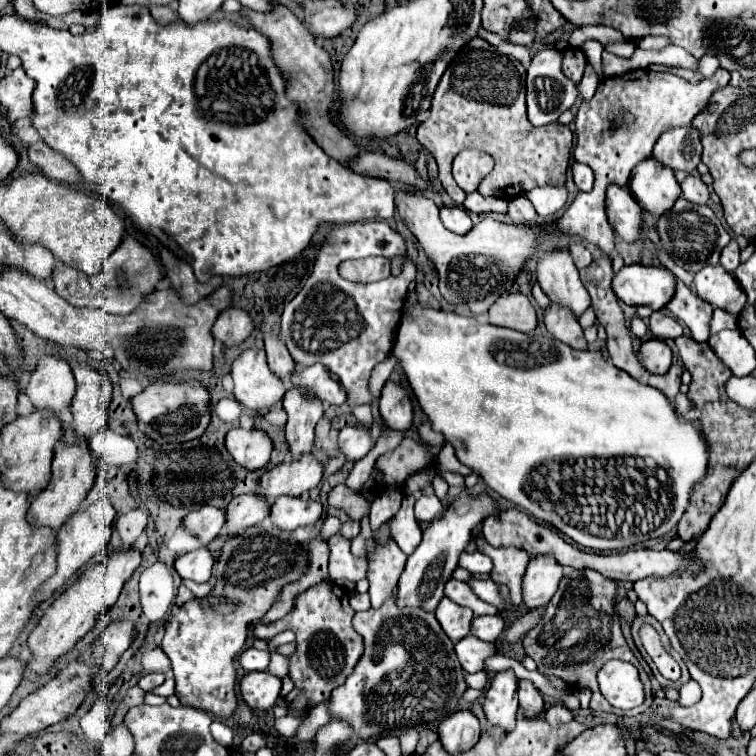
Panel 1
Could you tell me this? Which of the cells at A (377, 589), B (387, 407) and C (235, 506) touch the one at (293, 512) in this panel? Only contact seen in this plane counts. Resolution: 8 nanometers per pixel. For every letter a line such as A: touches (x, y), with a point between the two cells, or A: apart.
A: apart
B: apart
C: touches (270, 508)

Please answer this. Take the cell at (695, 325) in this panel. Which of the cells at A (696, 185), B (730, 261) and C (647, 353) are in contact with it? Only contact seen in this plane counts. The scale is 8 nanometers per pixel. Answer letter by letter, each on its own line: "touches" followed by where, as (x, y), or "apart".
A: apart
B: apart
C: apart

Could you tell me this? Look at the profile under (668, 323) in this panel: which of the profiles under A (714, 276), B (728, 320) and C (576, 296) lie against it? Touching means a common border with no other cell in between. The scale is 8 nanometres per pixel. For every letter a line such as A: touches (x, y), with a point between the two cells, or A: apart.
A: apart
B: apart
C: apart

